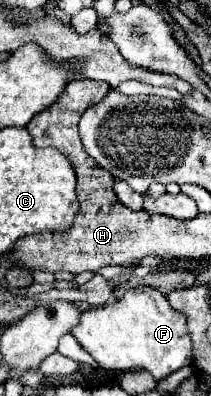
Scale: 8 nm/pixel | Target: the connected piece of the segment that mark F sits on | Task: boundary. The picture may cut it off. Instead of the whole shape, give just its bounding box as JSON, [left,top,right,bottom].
[70,286,192,380]

